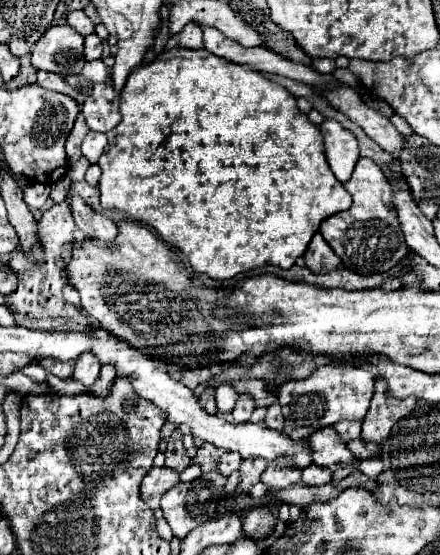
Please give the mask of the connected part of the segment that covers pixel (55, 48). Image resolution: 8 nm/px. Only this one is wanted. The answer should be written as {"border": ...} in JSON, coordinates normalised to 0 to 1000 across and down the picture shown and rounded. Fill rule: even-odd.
{"border":[[[118,45],[73,92],[73,117],[132,135],[182,135],[195,117],[191,67],[159,45]]]}

